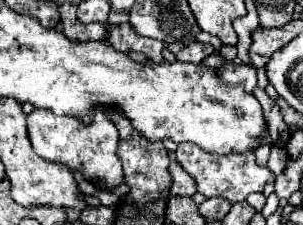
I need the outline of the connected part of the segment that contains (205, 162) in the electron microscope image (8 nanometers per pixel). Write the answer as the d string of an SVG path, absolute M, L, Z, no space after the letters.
M179 143L175 155L181 167L189 175L193 175L193 179L197 181L199 193L203 193L207 199L221 197L227 201L243 201L249 193L263 191L267 181L273 177L273 173L267 167L257 165L253 151L245 151L243 155L221 155L219 157L209 151L201 151L201 147L197 147L195 143Z

